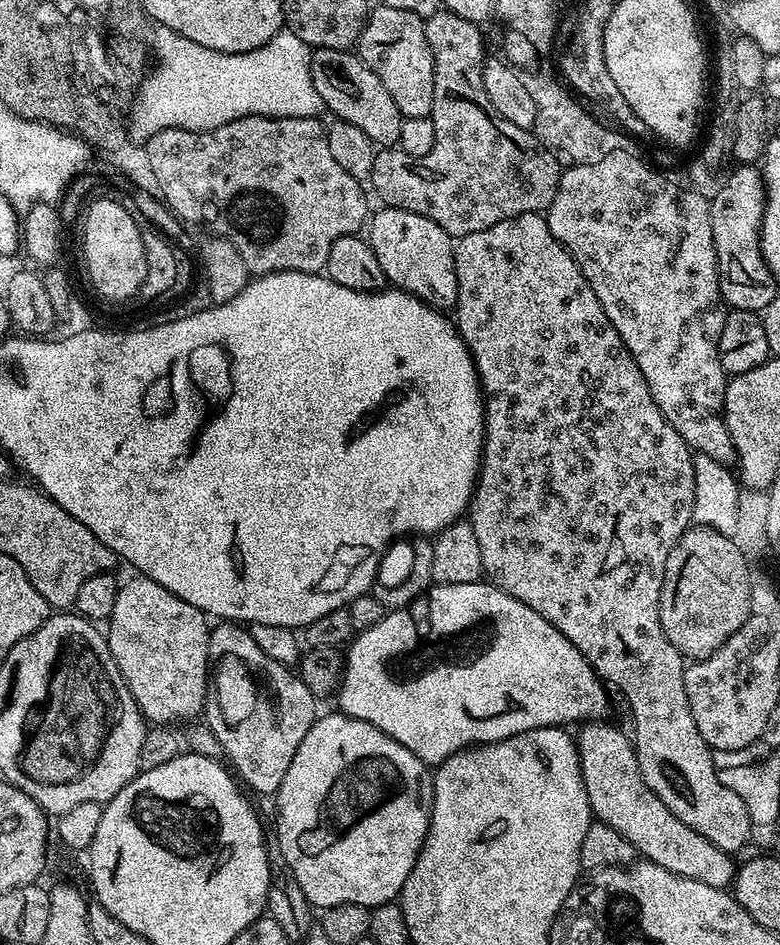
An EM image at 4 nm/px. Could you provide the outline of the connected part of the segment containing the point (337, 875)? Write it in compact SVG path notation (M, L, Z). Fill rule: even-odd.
M333 711L333 716L321 715L306 730L306 738L302 738L302 746L298 746L298 754L294 754L294 762L290 762L290 770L286 770L286 778L282 778L280 791L275 793L276 825L274 831L278 838L278 846L282 846L282 854L286 857L286 866L294 870L294 878L298 878L298 886L302 886L302 894L306 894L313 909L323 910L330 906L342 906L342 902L354 902L366 906L369 910L379 904L391 904L399 897L406 878L410 878L410 870L414 870L414 862L420 853L420 847L428 836L428 823L432 817L432 777L429 765L422 763L406 746L402 746L392 736L387 736L370 722L362 722L358 718L345 716L343 712Z

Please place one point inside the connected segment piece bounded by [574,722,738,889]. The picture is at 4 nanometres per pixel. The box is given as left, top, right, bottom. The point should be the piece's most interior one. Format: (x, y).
(618, 795)

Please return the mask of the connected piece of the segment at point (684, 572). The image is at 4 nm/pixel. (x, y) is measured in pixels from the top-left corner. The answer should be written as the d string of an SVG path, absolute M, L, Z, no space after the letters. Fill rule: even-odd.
M692 526L678 538L666 570L660 595L660 621L666 638L689 661L704 660L748 621L751 612L750 565L728 533Z

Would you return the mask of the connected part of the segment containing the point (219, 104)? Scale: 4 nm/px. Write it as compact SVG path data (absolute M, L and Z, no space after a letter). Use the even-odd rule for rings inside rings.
M161 29L156 37L157 55L154 63L147 69L146 75L136 89L136 95L126 116L126 127L131 139L147 142L158 130L181 128L195 132L209 132L226 122L234 122L247 116L273 116L274 118L319 117L325 107L314 86L311 77L313 49L308 47L298 34L282 30L270 38L270 42L261 48L249 52L219 52L206 46L199 48L190 40L180 40L172 32Z

